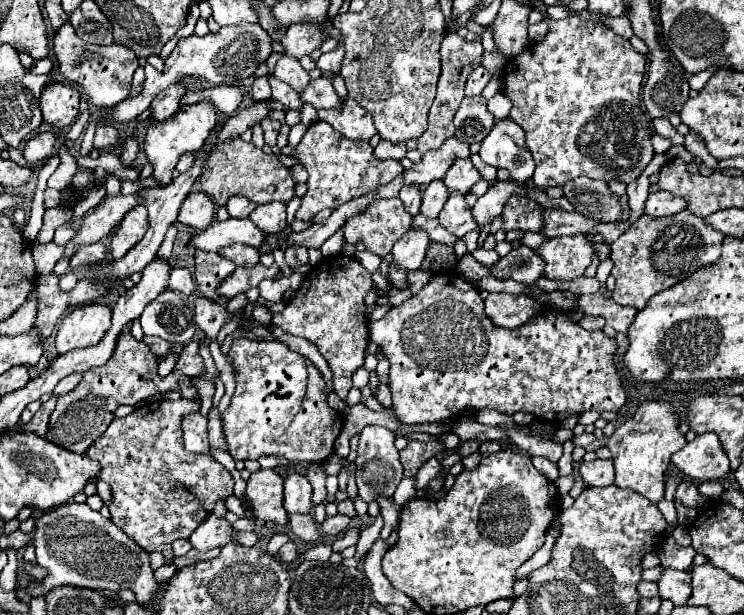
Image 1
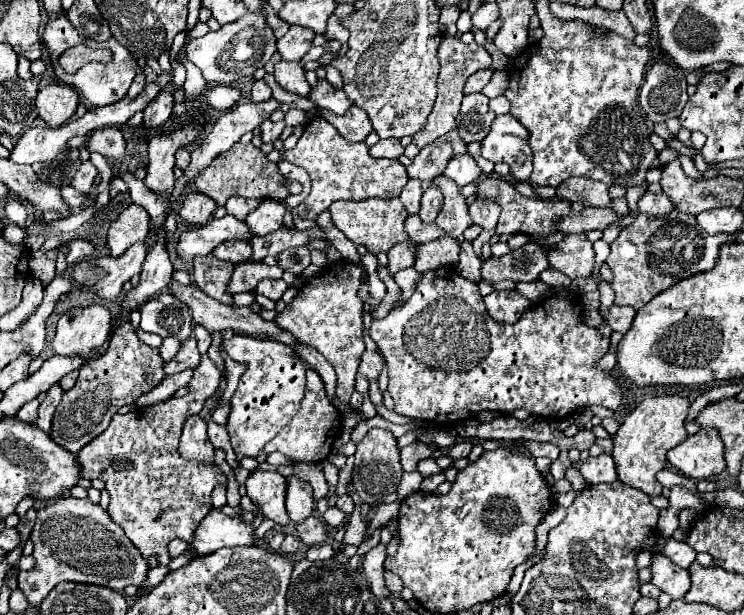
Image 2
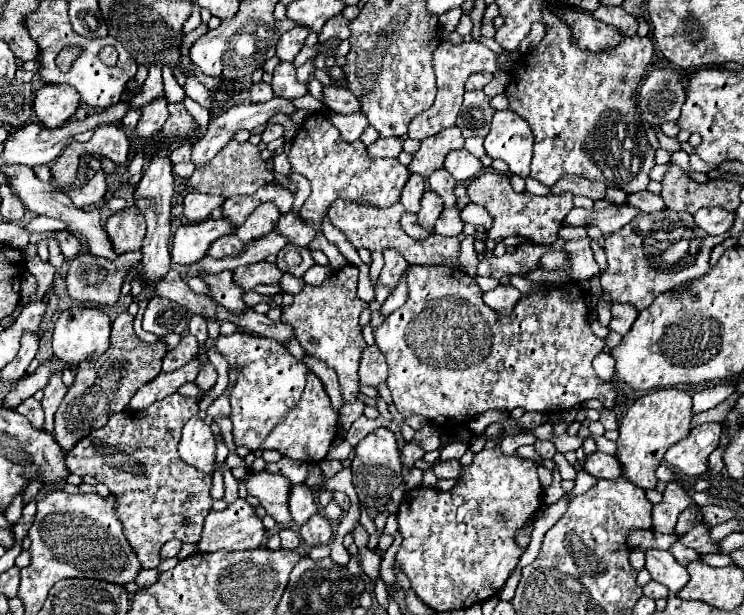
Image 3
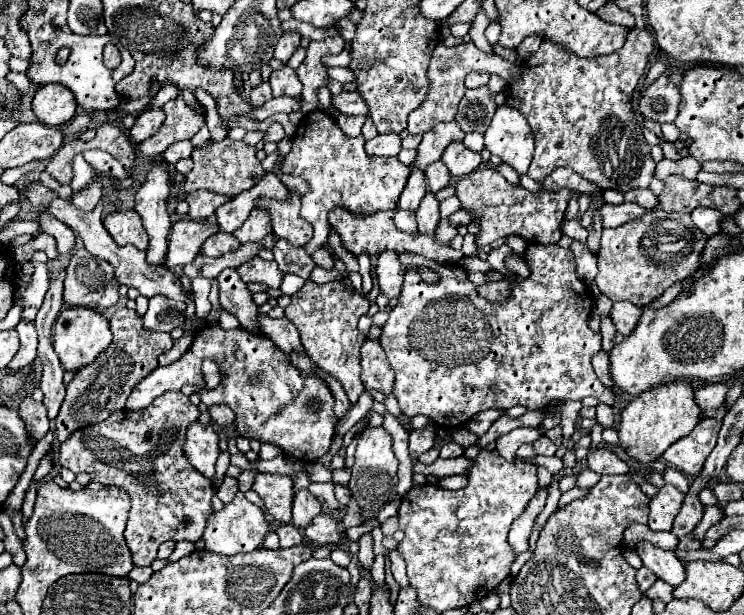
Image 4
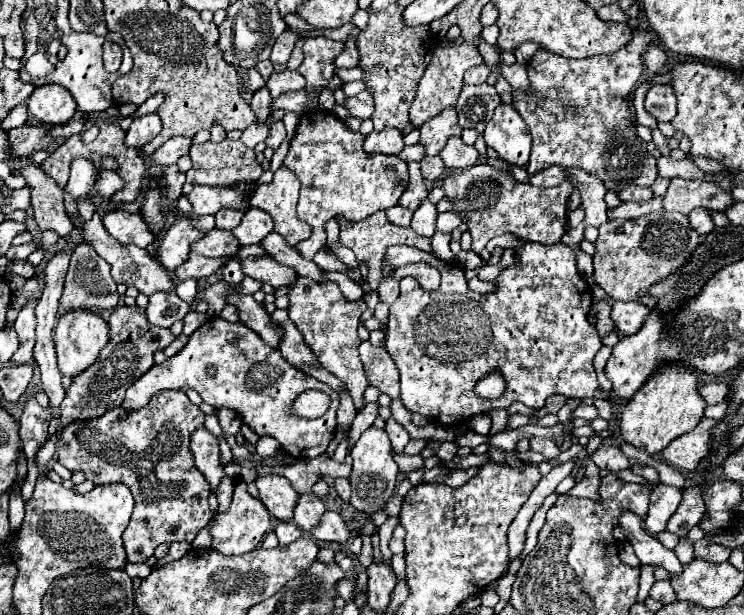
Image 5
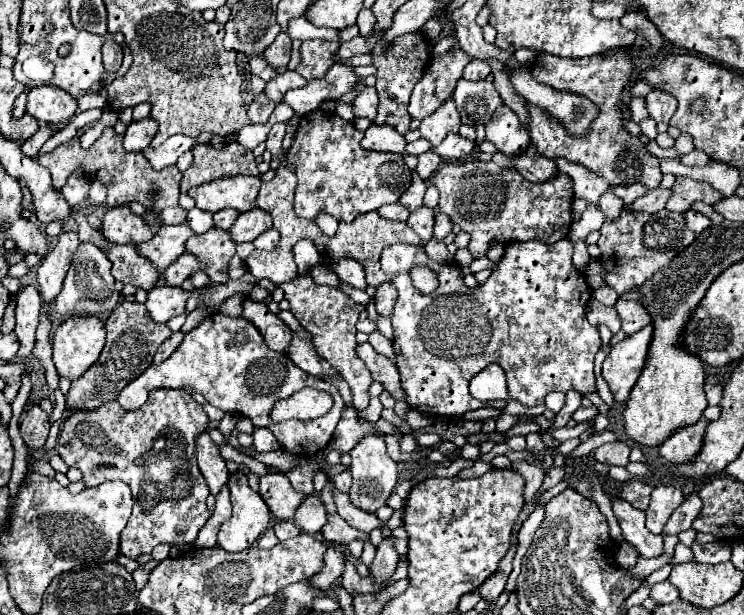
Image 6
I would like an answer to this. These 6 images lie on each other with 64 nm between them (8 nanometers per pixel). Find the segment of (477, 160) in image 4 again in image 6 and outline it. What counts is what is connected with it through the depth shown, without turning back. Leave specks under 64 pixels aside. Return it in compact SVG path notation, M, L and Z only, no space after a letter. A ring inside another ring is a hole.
M450 132L440 146L434 148L434 152L444 158L444 160L450 160L450 162L456 162L456 160L464 160L472 150L474 150L474 142L472 140L466 140L462 138L460 134L454 134Z

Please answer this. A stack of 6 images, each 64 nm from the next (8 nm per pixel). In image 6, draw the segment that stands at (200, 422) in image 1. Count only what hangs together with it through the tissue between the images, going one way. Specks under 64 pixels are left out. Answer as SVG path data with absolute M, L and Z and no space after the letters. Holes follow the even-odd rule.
M206 432L200 434L196 440L196 458L198 458L198 468L210 488L210 494L216 496L228 480L228 468L218 452L218 446L210 440Z

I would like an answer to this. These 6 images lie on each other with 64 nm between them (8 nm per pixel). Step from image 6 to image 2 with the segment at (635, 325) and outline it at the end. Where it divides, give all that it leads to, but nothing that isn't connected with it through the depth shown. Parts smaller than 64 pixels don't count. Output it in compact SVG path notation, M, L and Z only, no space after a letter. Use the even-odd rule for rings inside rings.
M612 306L608 312L606 312L606 322L612 330L620 332L620 334L626 334L632 326L632 320L636 316L636 310L632 310L630 306Z

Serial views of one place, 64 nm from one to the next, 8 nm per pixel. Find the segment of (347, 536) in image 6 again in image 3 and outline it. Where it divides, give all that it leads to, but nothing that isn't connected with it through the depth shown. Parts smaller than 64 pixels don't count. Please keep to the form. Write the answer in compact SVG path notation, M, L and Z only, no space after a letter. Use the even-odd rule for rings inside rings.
M314 514L302 528L300 528L300 536L304 538L304 542L308 546L320 546L320 544L330 544L332 536L334 536L334 526L328 518L324 518L322 514Z

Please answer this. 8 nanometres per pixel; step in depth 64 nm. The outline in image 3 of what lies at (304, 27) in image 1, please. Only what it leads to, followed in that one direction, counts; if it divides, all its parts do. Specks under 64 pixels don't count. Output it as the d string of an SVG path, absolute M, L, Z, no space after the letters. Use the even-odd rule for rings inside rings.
M294 26L292 30L284 32L276 44L276 56L284 62L292 62L294 56L300 52L300 48L304 46L308 32L302 26Z

